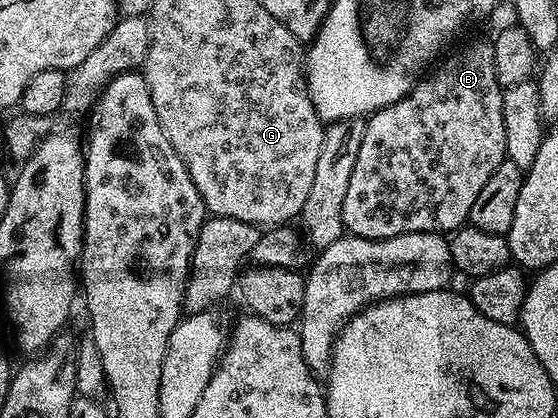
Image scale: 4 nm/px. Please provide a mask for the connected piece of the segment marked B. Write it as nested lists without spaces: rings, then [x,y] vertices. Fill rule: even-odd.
[[[488,38],[472,40],[469,44],[462,45],[457,52],[451,52],[449,51],[427,75],[417,80],[414,87],[401,100],[385,108],[379,108],[367,117],[366,135],[362,138],[362,147],[358,149],[358,159],[355,160],[354,170],[350,173],[350,187],[347,188],[346,198],[342,202],[342,222],[351,235],[371,240],[385,240],[394,238],[398,234],[414,234],[415,232],[451,234],[457,228],[463,228],[469,223],[470,206],[474,206],[474,201],[478,198],[478,193],[482,191],[482,186],[486,186],[490,174],[494,174],[496,167],[506,158],[506,122],[502,118],[504,89],[501,88],[494,74],[492,40]]]

